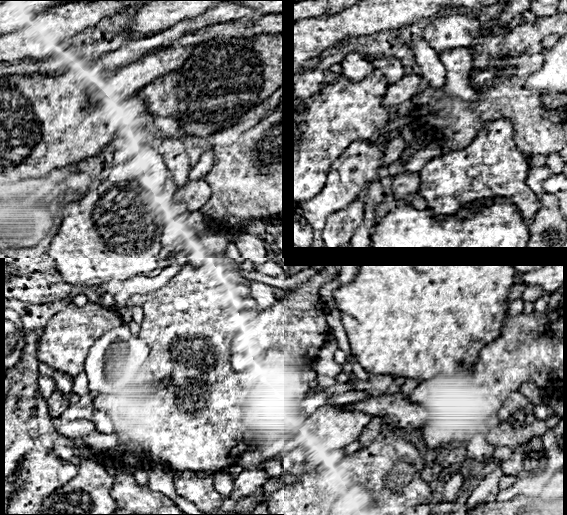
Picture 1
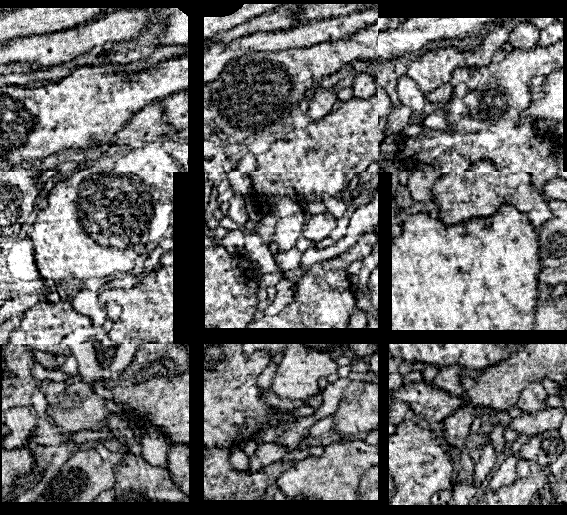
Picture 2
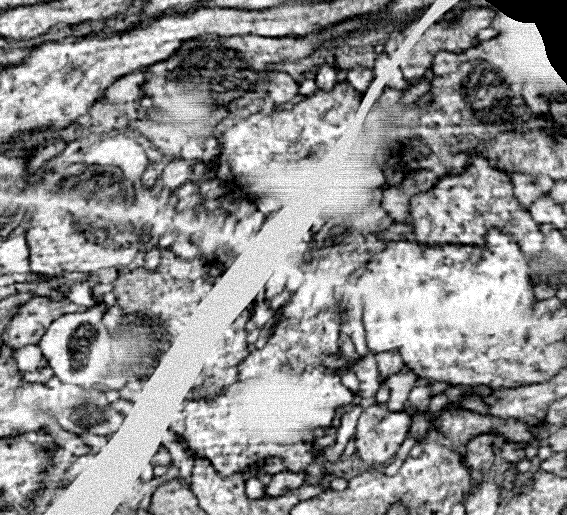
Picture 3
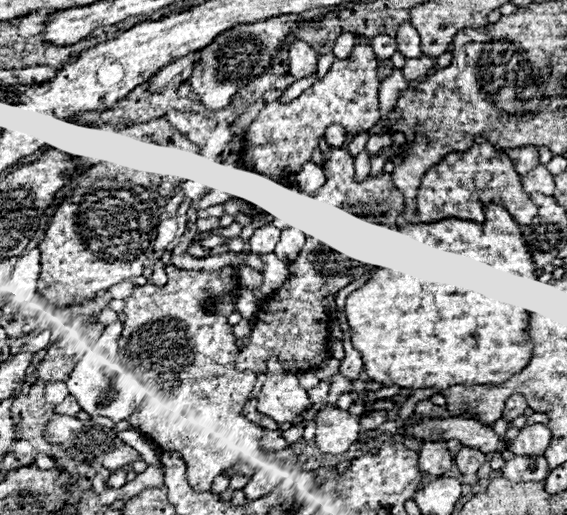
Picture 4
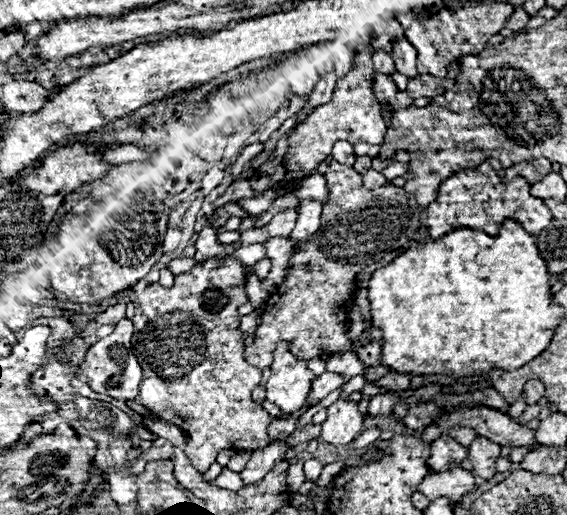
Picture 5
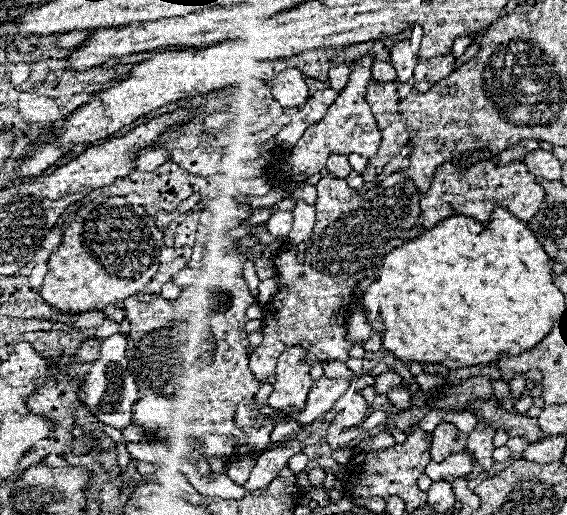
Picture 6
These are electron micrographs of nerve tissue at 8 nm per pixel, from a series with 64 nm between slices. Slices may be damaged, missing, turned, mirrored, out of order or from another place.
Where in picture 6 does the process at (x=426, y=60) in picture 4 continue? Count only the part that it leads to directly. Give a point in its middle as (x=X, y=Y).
(x=434, y=70)

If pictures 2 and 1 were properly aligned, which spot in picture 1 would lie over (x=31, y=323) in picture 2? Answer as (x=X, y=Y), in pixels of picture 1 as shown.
(x=62, y=325)

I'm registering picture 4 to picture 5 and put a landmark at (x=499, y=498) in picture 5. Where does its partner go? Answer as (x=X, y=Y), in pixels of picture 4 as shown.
(x=483, y=508)

